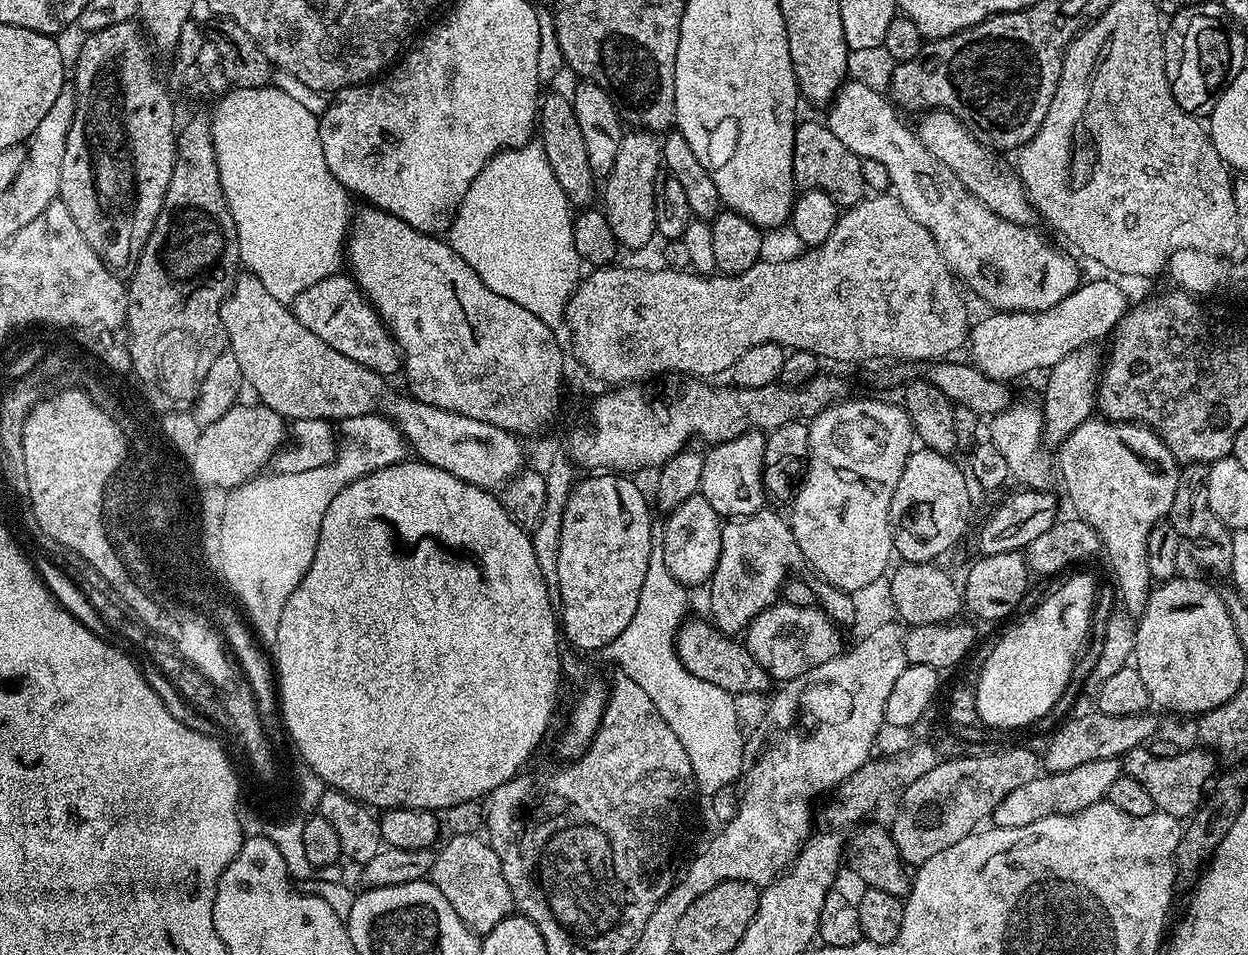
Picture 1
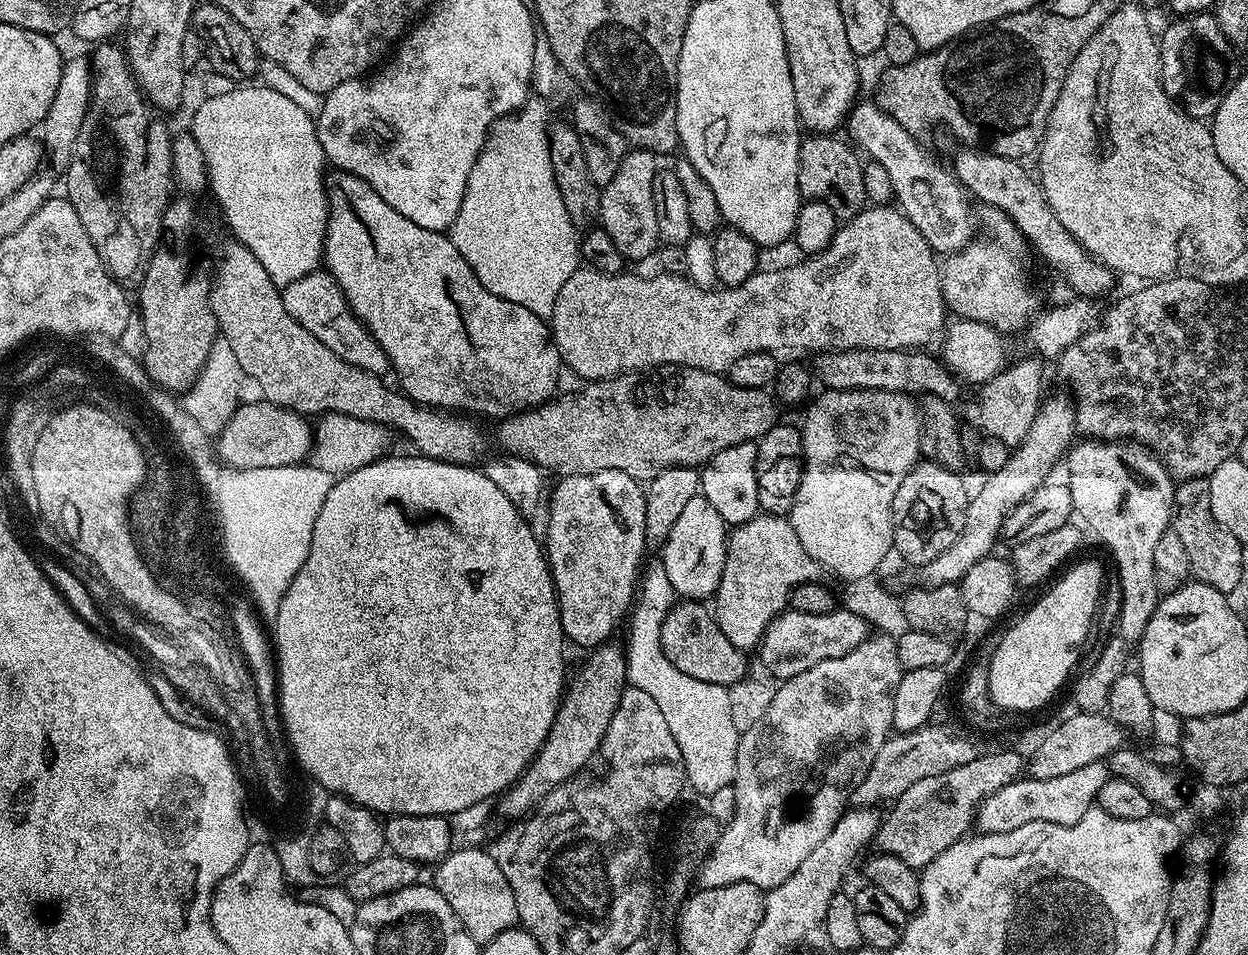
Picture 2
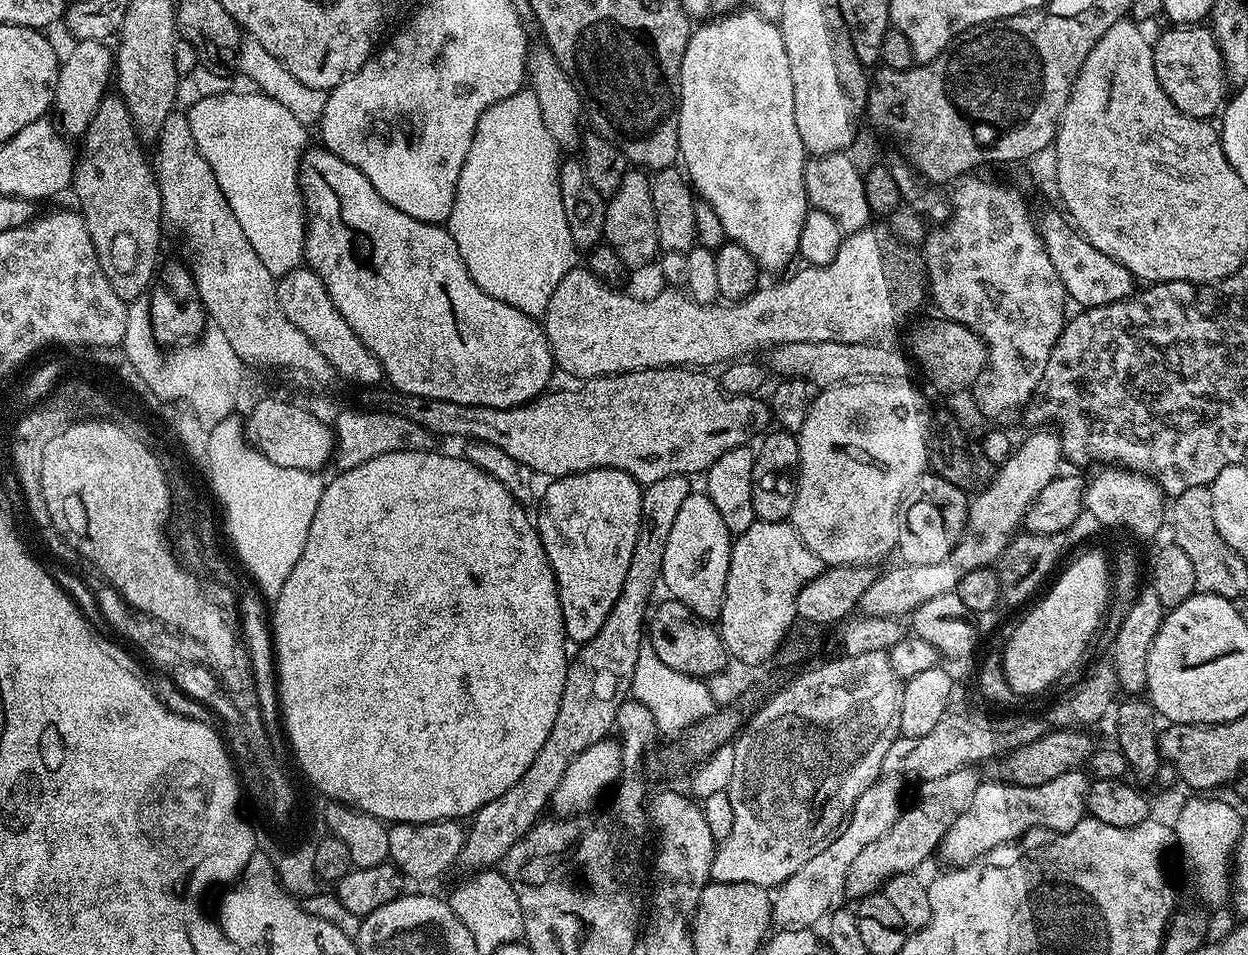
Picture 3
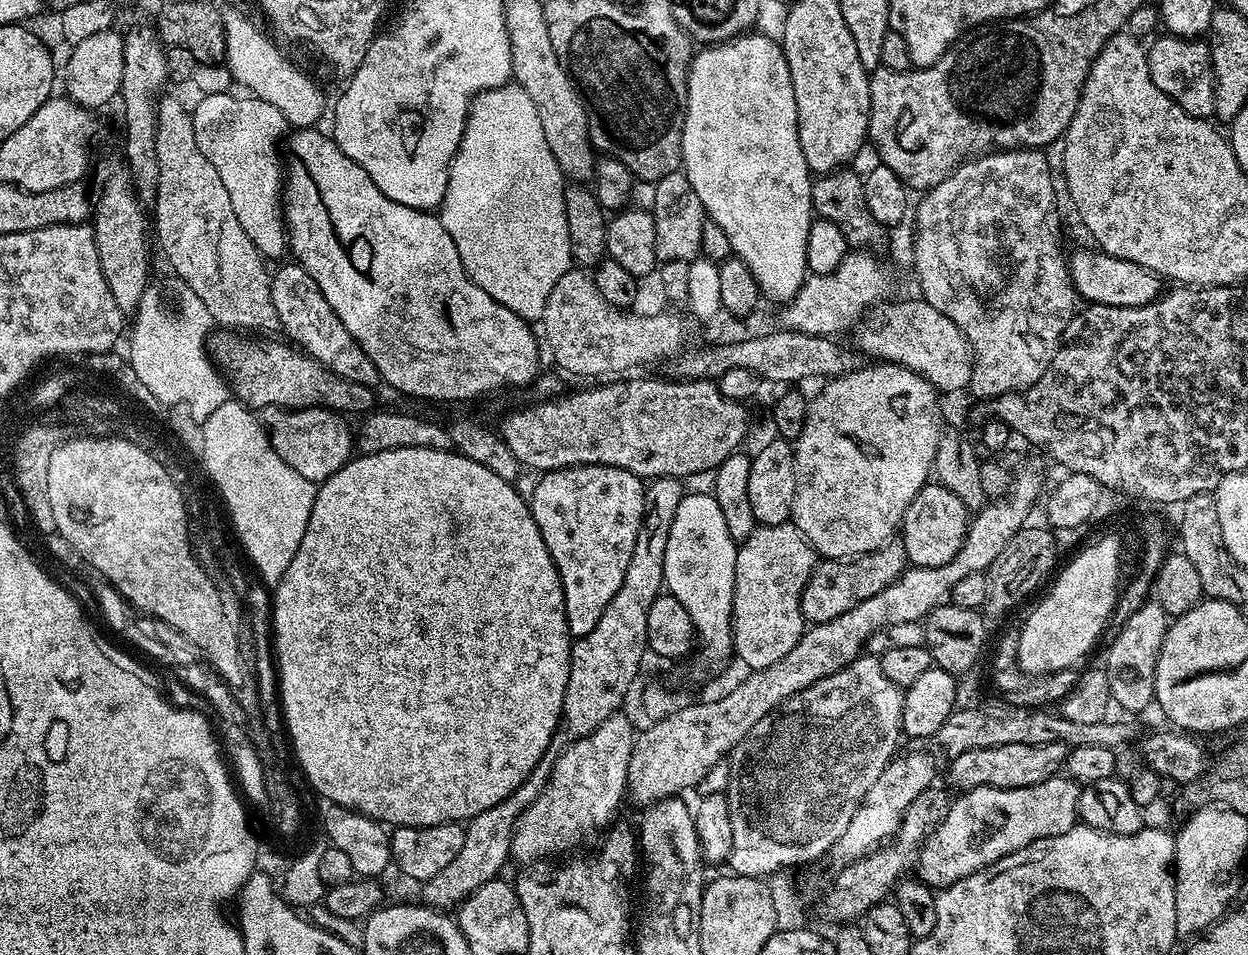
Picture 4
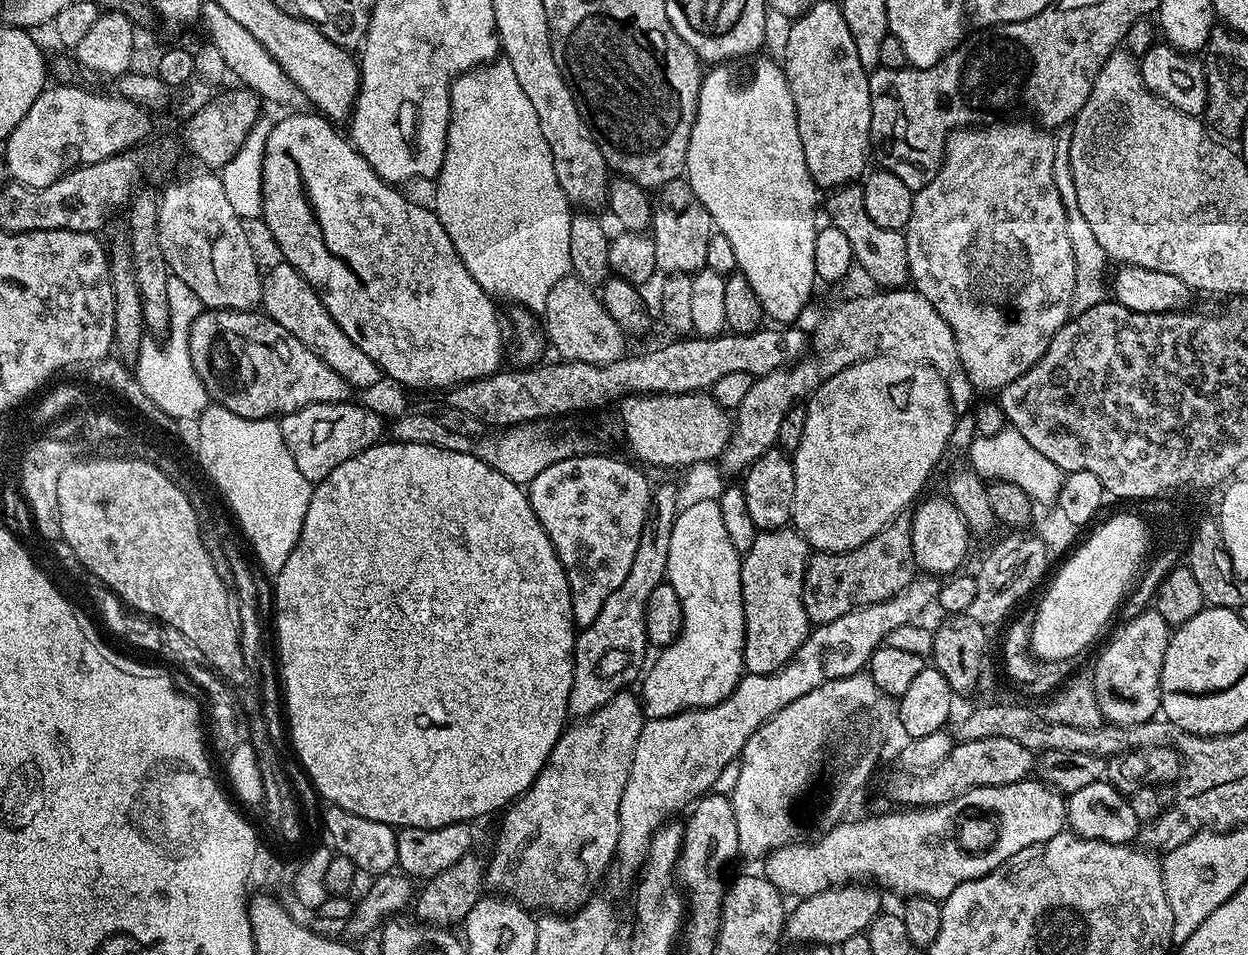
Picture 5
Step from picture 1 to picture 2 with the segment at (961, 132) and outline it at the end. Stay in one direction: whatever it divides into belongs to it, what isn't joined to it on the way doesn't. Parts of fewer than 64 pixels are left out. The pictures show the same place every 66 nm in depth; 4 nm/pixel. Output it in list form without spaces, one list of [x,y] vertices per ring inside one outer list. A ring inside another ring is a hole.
[[[965,147],[964,152],[956,156],[954,175],[964,185],[965,193],[977,196],[983,205],[997,208],[1010,217],[1016,224],[1024,239],[1028,241],[1031,251],[1036,252],[1050,264],[1073,288],[1075,295],[1080,298],[1097,298],[1103,292],[1112,288],[1114,273],[1111,268],[1101,264],[1099,260],[1089,256],[1088,252],[1058,222],[1050,202],[1039,186],[1037,177],[1032,176],[1023,168],[1020,160],[1011,160],[1005,156],[995,156],[987,150],[977,150]],[[973,192],[973,193],[972,193]]]

